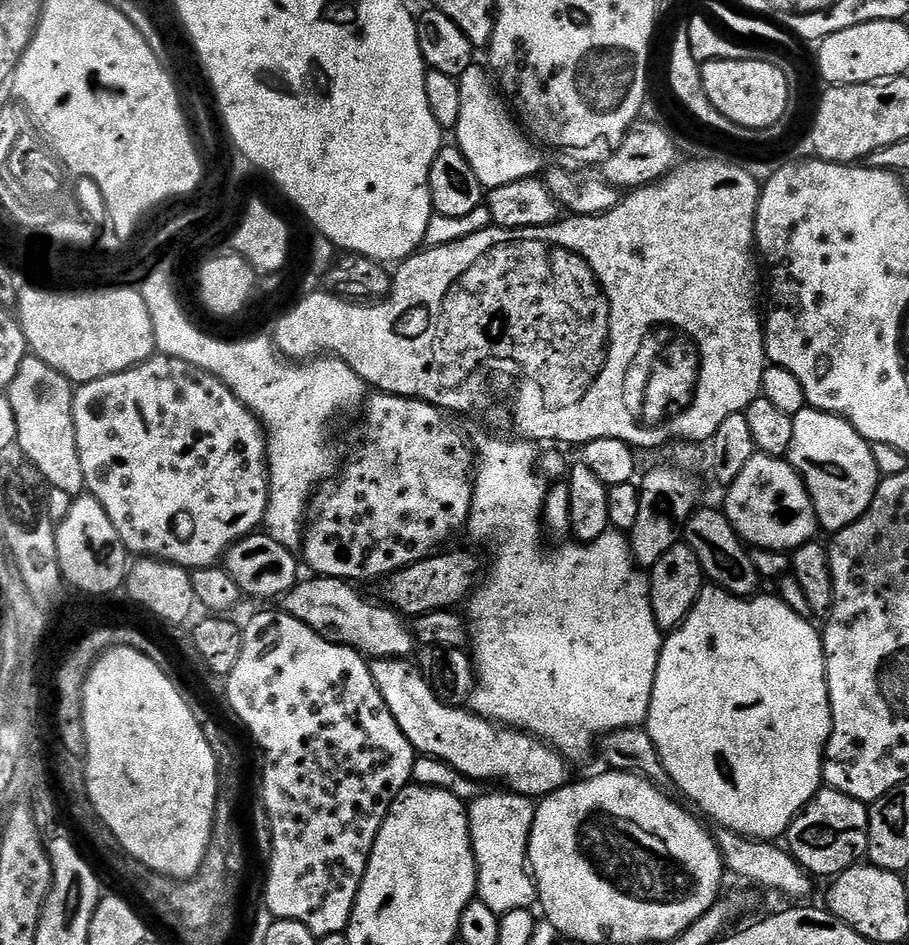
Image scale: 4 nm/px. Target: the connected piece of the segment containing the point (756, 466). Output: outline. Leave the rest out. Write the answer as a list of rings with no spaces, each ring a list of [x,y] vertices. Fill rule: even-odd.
[[[757,454],[746,462],[742,474],[727,485],[722,511],[734,530],[753,549],[769,548],[791,553],[813,539],[818,532],[816,507],[804,479],[787,459]]]

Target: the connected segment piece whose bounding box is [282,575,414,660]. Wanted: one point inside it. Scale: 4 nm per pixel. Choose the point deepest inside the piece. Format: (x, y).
(336, 610)

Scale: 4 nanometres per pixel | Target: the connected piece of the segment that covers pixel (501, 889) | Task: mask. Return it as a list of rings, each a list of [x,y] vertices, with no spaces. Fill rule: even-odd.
[[[513,792],[479,795],[468,806],[468,829],[476,862],[477,897],[496,915],[531,909],[538,900],[536,883],[528,871],[528,846],[536,804],[531,797]]]

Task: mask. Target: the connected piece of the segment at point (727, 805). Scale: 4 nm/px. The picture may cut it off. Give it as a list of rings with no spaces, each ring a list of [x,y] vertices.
[[[706,586],[694,602],[690,614],[679,628],[667,633],[660,646],[658,670],[654,678],[654,690],[650,698],[650,710],[646,730],[660,755],[662,766],[668,772],[669,781],[677,784],[714,823],[721,829],[737,832],[750,840],[776,842],[787,833],[792,819],[815,798],[824,779],[824,749],[832,733],[832,707],[828,697],[828,675],[824,665],[824,641],[811,619],[794,614],[775,595],[757,594],[751,598],[731,596],[715,586]]]

